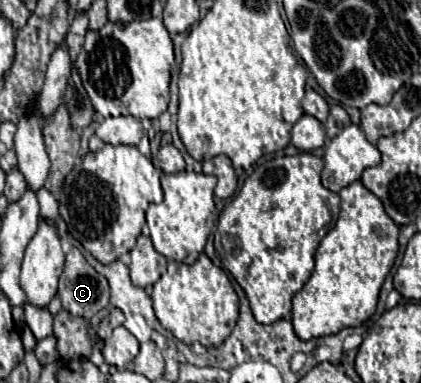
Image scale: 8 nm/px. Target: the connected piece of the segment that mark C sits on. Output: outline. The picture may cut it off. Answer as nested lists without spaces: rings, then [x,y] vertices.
[[[71,248],[65,256],[59,298],[69,314],[81,318],[91,318],[109,304],[109,284],[105,276],[95,272],[77,248]]]

